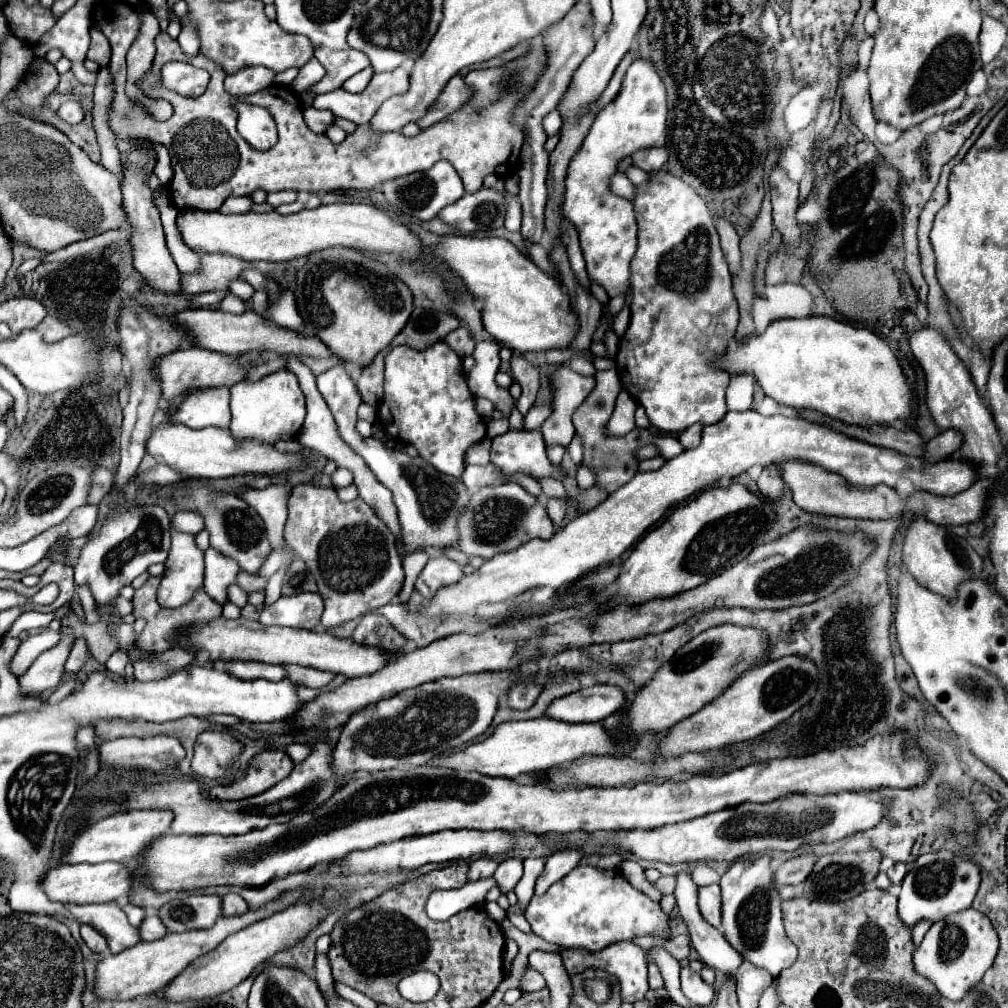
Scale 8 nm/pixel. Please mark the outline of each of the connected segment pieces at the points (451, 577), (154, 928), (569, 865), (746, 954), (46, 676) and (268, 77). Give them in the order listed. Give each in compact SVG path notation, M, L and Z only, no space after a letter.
M438 556L428 560L426 568L420 572L418 580L416 580L416 590L424 596L424 598L432 598L434 592L442 586L454 584L464 576L462 566L446 556Z
M150 916L150 918L144 918L142 924L140 924L140 934L142 934L142 940L146 942L152 942L152 940L158 940L158 938L164 938L166 936L166 926L162 926L160 918L158 916Z
M574 848L560 850L560 852L554 852L552 856L548 856L546 858L546 866L544 866L542 874L536 880L534 894L536 896L544 894L554 882L558 882L560 878L564 878L574 866L578 866L580 858L582 858L582 852L580 850L574 850Z
M760 856L754 862L734 862L730 870L722 876L722 932L730 946L748 962L758 968L766 968L772 976L788 968L796 960L796 946L784 932L780 914L780 896L776 886L772 886L770 858Z
M66 632L66 638L58 646L54 646L48 652L42 652L34 660L34 664L18 678L20 680L20 692L24 696L48 692L60 684L62 674L64 674L64 662L70 654L72 642L74 642L72 632Z
M250 66L238 70L234 76L226 78L226 92L230 96L246 96L264 90L274 82L274 72L262 66Z

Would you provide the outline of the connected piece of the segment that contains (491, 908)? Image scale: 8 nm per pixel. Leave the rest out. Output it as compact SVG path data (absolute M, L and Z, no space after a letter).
M486 902L484 904L484 912L488 914L488 918L492 918L496 922L502 922L506 918L506 910L502 910L496 902Z

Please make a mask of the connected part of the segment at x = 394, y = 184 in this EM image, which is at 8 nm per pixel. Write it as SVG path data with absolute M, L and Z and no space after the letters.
M436 162L430 170L426 172L414 172L402 178L394 178L384 182L382 192L386 196L386 200L396 206L400 212L404 214L412 214L418 220L430 220L434 218L444 206L448 206L450 202L456 202L458 198L462 198L464 194L464 186L460 176L456 174L454 166L450 162Z

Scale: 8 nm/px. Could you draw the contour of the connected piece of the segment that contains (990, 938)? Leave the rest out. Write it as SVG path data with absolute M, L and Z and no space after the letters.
M968 908L930 926L920 948L914 952L914 968L936 986L938 994L952 1002L960 1002L968 994L968 990L984 978L986 970L996 958L996 952L998 936L988 916L974 908Z

